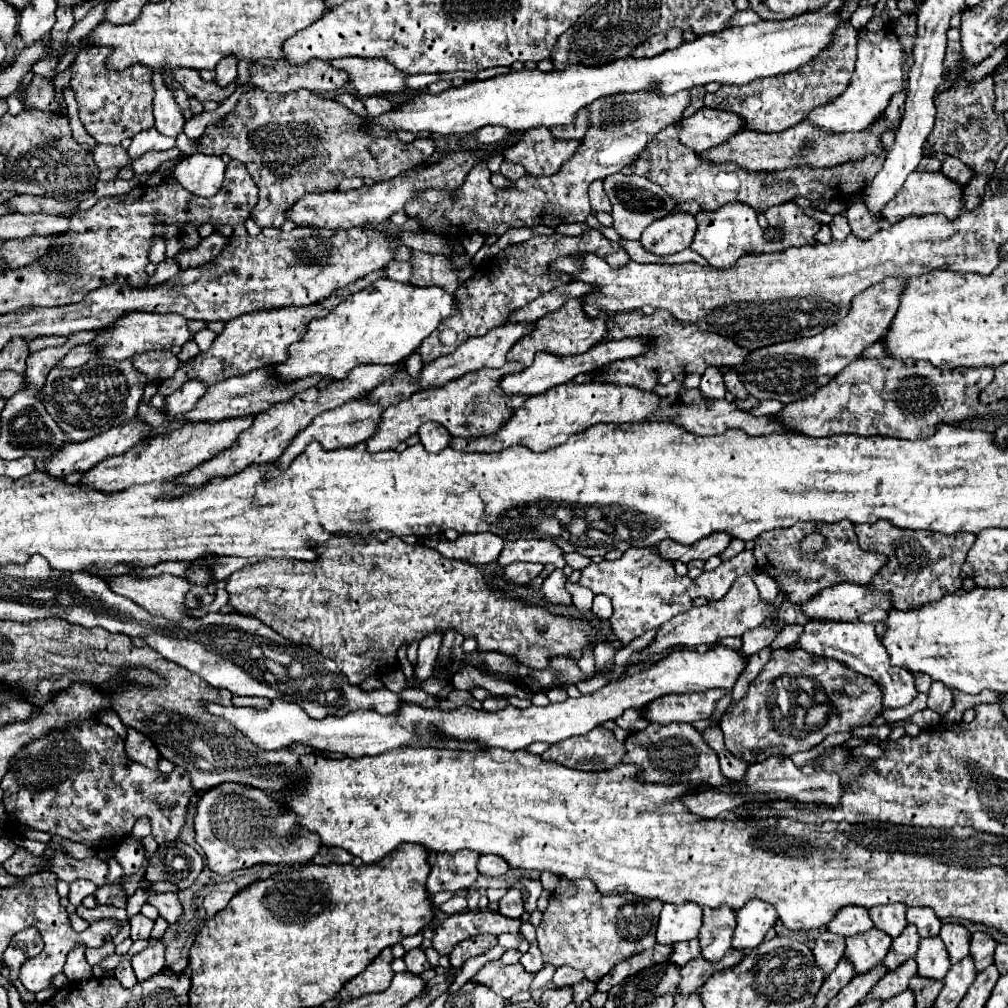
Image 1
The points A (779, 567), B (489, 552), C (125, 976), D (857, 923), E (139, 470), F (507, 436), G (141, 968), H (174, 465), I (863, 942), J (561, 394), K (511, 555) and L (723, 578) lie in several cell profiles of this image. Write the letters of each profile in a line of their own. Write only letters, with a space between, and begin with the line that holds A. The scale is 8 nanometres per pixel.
A
B
C
D
E H
F J
G
I
K
L

